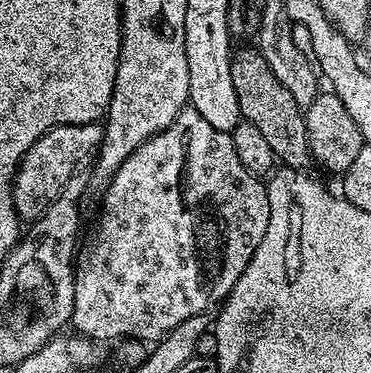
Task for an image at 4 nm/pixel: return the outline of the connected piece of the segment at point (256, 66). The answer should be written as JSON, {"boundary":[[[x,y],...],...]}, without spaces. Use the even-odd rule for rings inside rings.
{"boundary":[[[240,46],[231,53],[230,78],[234,78],[235,93],[238,94],[240,115],[246,122],[252,123],[266,138],[270,150],[274,150],[277,161],[286,168],[308,170],[313,167],[312,151],[306,134],[304,109],[294,102],[294,97],[286,91],[286,86],[274,78],[270,62],[262,58],[259,48]]]}

